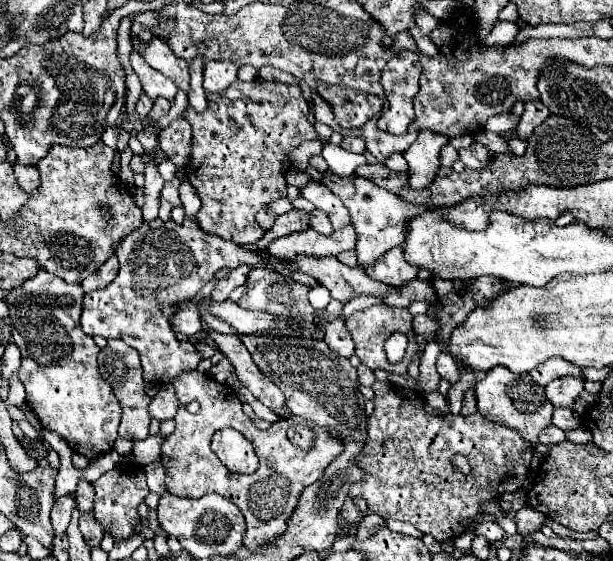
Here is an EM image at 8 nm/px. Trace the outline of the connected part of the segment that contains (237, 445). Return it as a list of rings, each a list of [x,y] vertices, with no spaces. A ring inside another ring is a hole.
[[[227,428],[215,432],[211,447],[230,471],[249,475],[258,467],[259,459],[251,443],[237,430]]]

